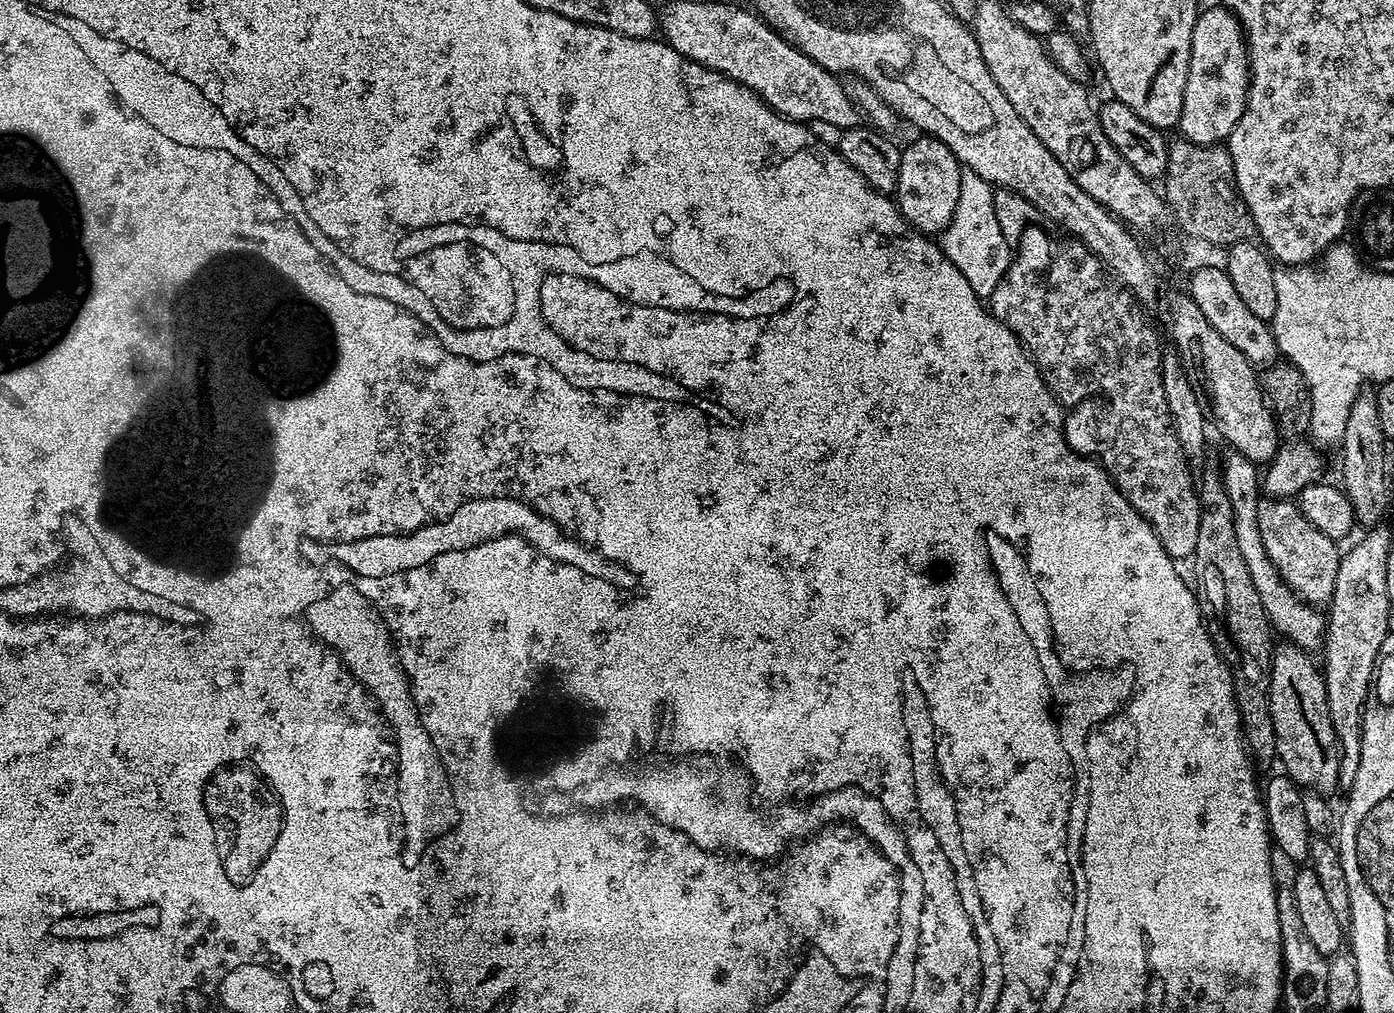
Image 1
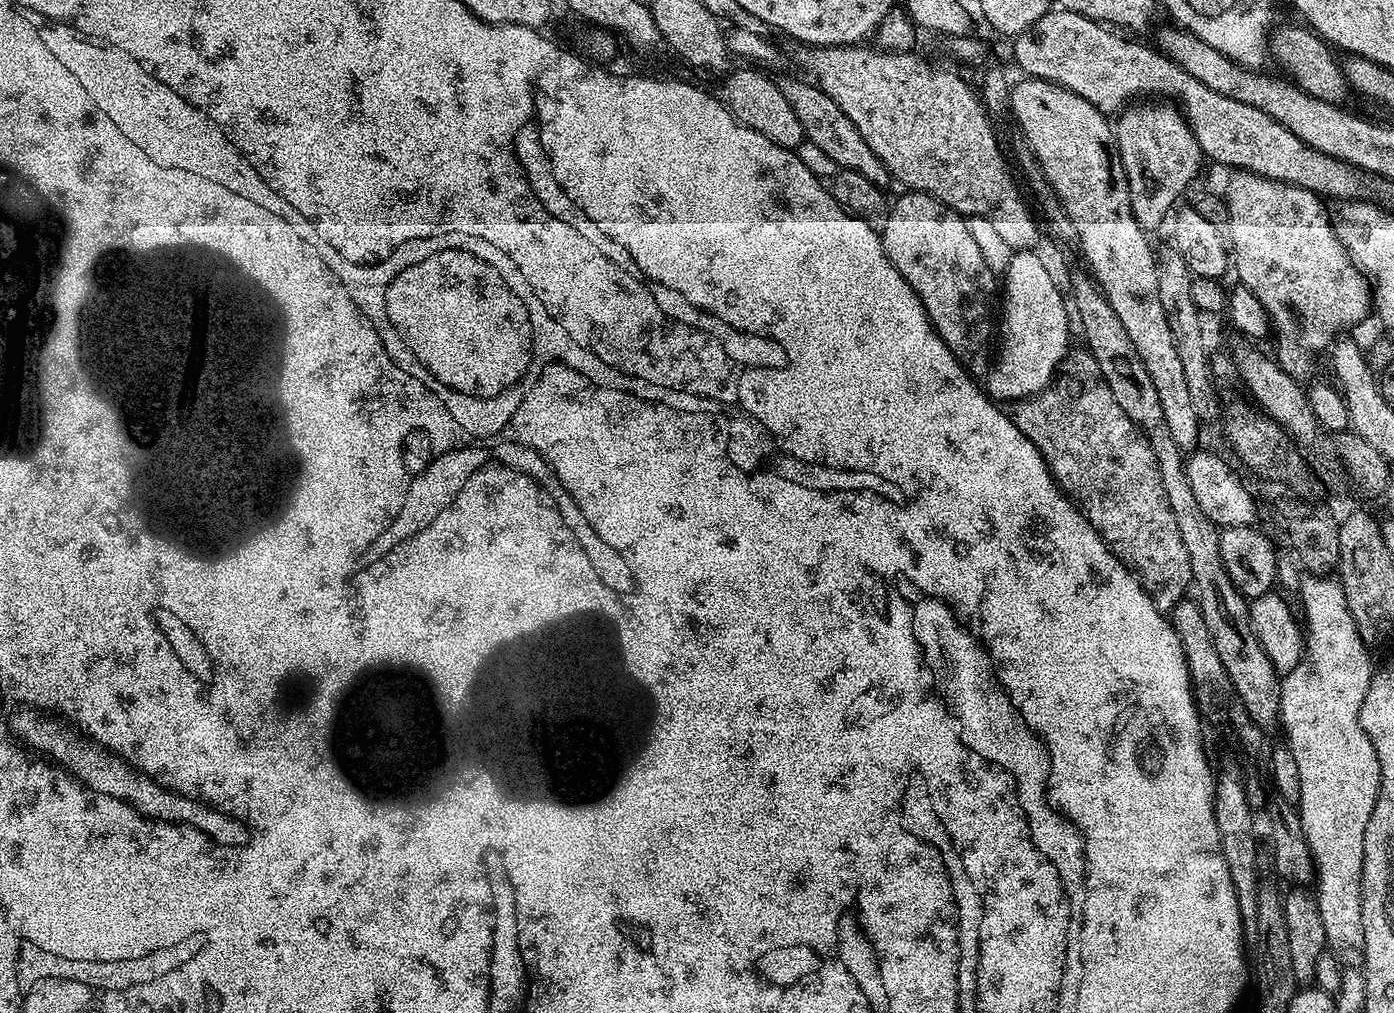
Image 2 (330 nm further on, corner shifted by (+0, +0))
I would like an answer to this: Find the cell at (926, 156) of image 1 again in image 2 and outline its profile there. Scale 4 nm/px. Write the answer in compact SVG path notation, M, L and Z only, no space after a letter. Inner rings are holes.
M925 192L903 193L891 205L886 226L880 232L880 241L884 243L890 262L910 282L914 294L922 302L933 328L946 342L954 358L969 372L973 378L984 378L990 371L990 361L994 356L994 324L992 328L992 311L998 308L998 276L986 266L982 250L970 234L967 219L948 208L941 200L936 200Z

